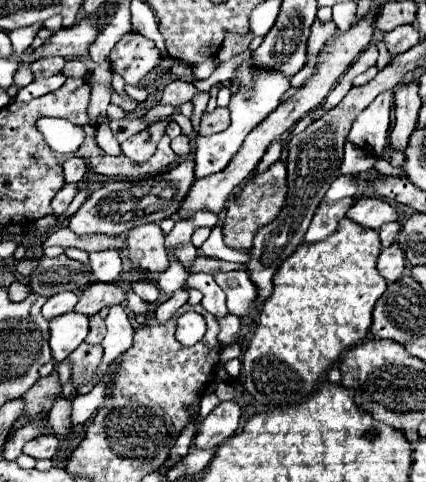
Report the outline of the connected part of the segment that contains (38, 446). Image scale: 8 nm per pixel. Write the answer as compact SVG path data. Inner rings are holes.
M41 434L37 438L33 438L29 444L25 444L23 454L39 460L39 458L53 458L57 452L59 440L53 434Z

